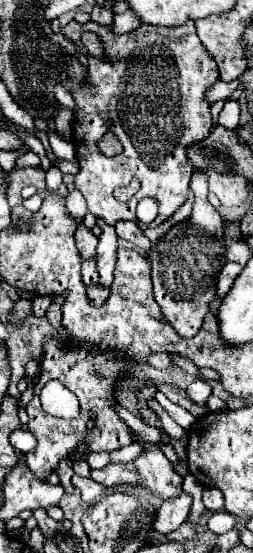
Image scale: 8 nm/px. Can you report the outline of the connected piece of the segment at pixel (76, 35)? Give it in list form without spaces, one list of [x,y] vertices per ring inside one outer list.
[[[72,20],[68,26],[64,26],[64,28],[62,28],[62,32],[64,32],[64,36],[66,36],[66,38],[70,38],[74,44],[80,44],[82,24],[78,24],[76,20]]]

